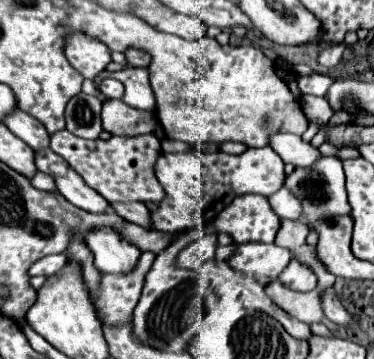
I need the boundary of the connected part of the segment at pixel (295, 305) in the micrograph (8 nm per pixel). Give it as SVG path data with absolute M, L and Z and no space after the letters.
M278 280L266 286L266 294L276 302L282 310L286 310L290 316L294 316L300 322L314 324L322 322L324 310L322 310L322 300L318 290L310 292L292 292L286 286L282 286Z

